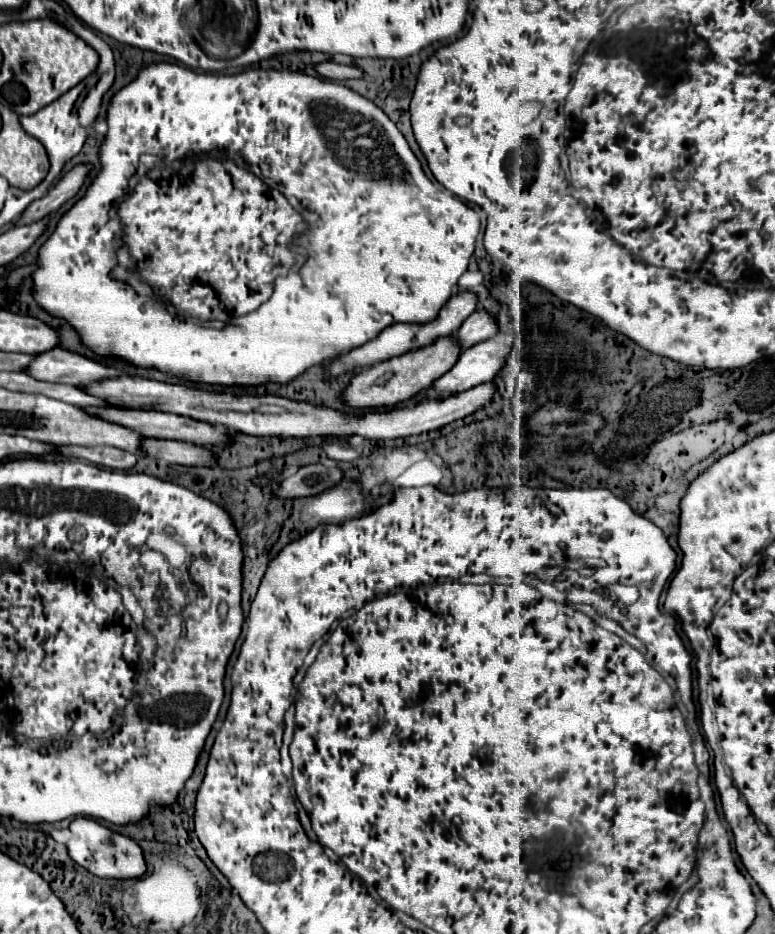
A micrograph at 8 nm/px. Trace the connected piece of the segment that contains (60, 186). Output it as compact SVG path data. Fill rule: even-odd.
M77 164L75 168L71 168L49 192L47 196L43 196L41 200L35 200L27 212L17 220L17 224L29 224L35 222L43 216L47 216L49 212L55 212L61 204L65 204L69 198L73 198L79 188L83 186L85 178L89 176L89 166L87 164Z

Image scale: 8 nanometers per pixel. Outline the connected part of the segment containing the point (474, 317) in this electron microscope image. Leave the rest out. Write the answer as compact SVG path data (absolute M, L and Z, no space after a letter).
M477 310L461 324L461 328L455 336L459 338L463 348L469 348L477 342L483 342L483 340L495 336L497 332L499 332L497 318L485 310Z

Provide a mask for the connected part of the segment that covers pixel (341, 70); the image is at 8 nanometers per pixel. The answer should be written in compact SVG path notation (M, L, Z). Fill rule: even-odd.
M335 62L317 64L317 72L325 78L331 78L331 80L347 80L347 78L363 78L365 76L365 72L357 66L341 66Z

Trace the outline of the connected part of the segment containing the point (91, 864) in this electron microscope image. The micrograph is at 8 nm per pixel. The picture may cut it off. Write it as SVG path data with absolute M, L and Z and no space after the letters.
M88 817L74 818L69 830L71 830L71 840L67 842L69 856L93 876L103 880L127 880L127 878L139 878L147 872L143 850L133 838L117 834Z

